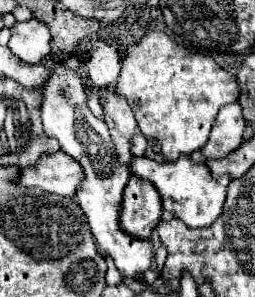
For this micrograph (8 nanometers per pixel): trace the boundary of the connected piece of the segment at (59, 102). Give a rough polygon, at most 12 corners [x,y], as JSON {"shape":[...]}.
{"shape":[[56,60],[44,132],[82,166],[76,200],[122,276],[150,270],[150,240],[118,224],[130,178],[82,78]]}

